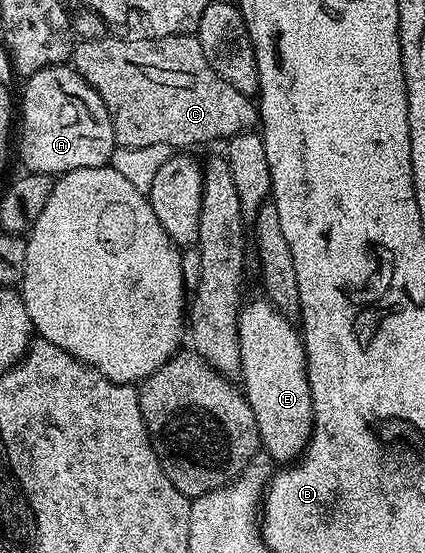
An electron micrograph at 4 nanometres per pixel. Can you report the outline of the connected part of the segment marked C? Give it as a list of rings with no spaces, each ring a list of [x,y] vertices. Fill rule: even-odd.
[[[193,33],[162,39],[81,39],[73,48],[71,66],[103,97],[118,147],[171,145],[174,149],[193,149],[189,147],[212,139],[228,141],[239,133],[254,130],[259,123],[258,104],[215,73]]]

